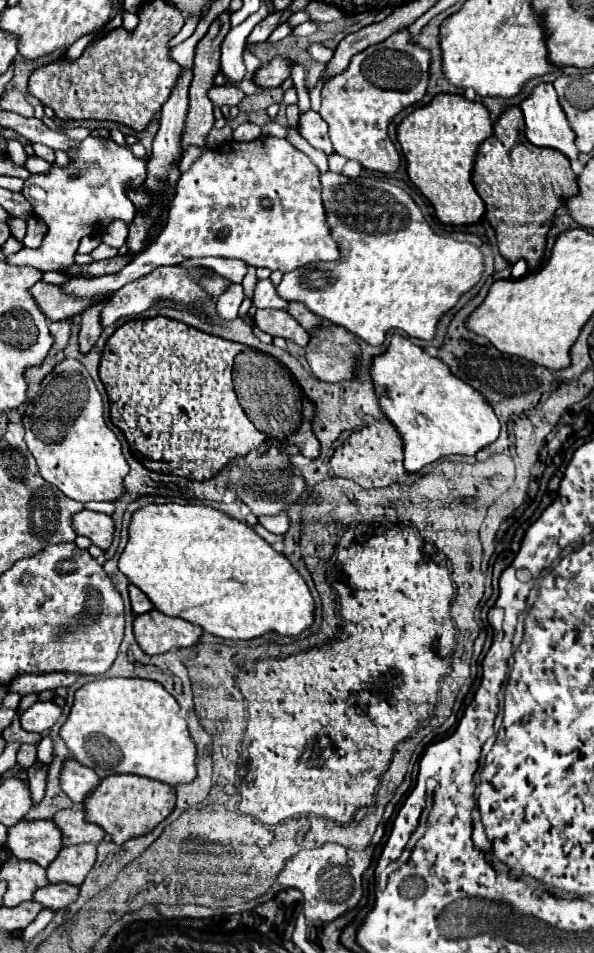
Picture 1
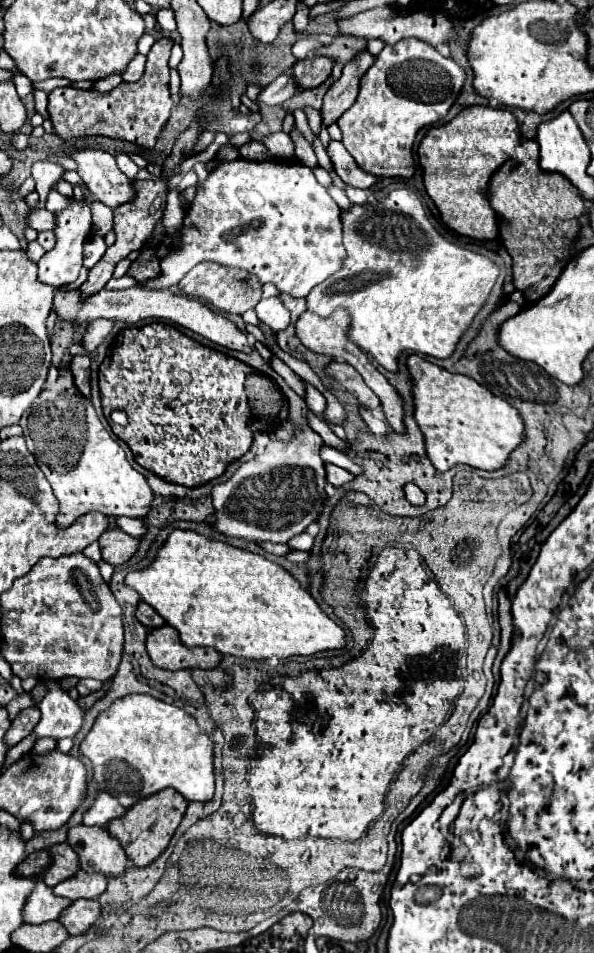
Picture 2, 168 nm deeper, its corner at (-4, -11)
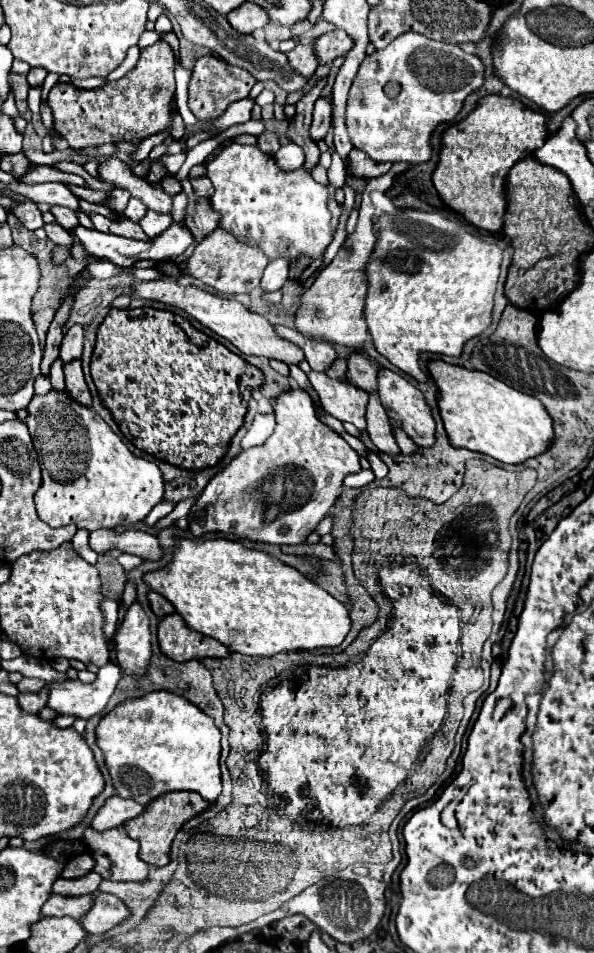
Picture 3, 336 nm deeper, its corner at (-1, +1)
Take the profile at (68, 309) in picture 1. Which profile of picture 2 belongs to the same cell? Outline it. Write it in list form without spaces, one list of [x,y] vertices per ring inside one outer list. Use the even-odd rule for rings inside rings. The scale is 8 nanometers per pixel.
[[[133,286],[127,290],[101,290],[87,298],[81,296],[81,290],[57,290],[55,300],[53,300],[53,312],[57,314],[59,320],[67,320],[73,324],[91,324],[97,318],[123,320],[123,322],[131,322],[131,324],[145,320],[145,318],[169,320],[179,326],[185,326],[185,328],[193,330],[195,334],[199,334],[219,346],[225,346],[225,348],[239,350],[239,352],[251,352],[251,348],[253,348],[253,346],[249,346],[247,336],[231,320],[223,318],[221,314],[217,314],[215,310],[211,310],[209,306],[205,306],[199,300],[193,300],[189,296],[171,294],[169,290],[149,290],[149,288]]]

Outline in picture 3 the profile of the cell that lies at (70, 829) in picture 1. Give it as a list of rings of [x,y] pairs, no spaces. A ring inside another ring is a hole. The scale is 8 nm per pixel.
[[[88,828],[84,832],[84,844],[98,862],[94,872],[114,882],[144,882],[148,880],[150,866],[140,860],[140,844],[132,840],[124,828],[112,828],[96,832]]]

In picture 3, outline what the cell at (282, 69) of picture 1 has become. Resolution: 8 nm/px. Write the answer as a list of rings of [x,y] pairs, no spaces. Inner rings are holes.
[[[332,30],[320,36],[314,44],[316,44],[316,54],[320,58],[320,64],[326,64],[338,56],[346,56],[354,46],[354,40],[342,30]]]

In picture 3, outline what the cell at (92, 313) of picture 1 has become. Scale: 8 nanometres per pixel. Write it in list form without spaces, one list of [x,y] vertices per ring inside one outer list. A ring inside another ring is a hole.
[[[74,360],[74,362],[66,364],[64,374],[66,374],[66,392],[68,392],[68,396],[72,400],[78,400],[78,404],[92,406],[92,396],[90,396],[90,390],[86,386],[86,380],[84,380],[80,360]]]

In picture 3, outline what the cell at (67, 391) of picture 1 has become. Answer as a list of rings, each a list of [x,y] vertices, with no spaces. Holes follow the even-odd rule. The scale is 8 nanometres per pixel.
[[[50,390],[46,396],[34,396],[30,406],[30,416],[26,426],[32,434],[34,448],[38,452],[38,462],[42,468],[42,486],[34,496],[36,512],[42,522],[48,526],[66,526],[74,524],[78,530],[100,530],[100,528],[118,528],[132,526],[142,522],[148,512],[162,502],[164,498],[164,478],[160,468],[154,462],[148,462],[140,456],[134,456],[128,446],[112,432],[112,428],[90,408],[74,402],[66,392]]]

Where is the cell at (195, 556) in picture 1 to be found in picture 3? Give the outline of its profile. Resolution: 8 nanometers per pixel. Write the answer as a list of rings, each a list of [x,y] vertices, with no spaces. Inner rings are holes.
[[[178,538],[178,542],[180,548],[176,550],[172,562],[164,570],[148,572],[144,580],[152,590],[174,604],[186,626],[222,642],[230,652],[240,652],[248,656],[274,656],[278,652],[332,648],[340,646],[350,632],[352,620],[348,608],[326,590],[322,590],[316,582],[300,574],[296,568],[290,568],[264,552],[248,550],[234,540]]]

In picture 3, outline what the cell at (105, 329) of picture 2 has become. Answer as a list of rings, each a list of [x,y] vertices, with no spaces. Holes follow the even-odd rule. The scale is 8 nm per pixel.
[[[72,326],[60,346],[60,360],[68,364],[70,360],[78,360],[82,356],[82,326]]]

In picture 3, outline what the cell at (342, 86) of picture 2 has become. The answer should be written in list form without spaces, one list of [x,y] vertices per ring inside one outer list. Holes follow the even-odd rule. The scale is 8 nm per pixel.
[[[320,98],[314,106],[314,118],[312,118],[312,126],[310,126],[310,138],[314,142],[320,142],[326,138],[330,128],[330,102]]]

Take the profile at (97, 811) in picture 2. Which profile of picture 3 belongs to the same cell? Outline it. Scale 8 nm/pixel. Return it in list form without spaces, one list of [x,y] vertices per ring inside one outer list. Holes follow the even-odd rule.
[[[114,796],[96,814],[96,818],[92,820],[92,828],[98,832],[110,830],[110,828],[120,828],[124,822],[140,816],[142,812],[144,812],[144,806],[136,804],[134,800],[124,800],[120,796]]]

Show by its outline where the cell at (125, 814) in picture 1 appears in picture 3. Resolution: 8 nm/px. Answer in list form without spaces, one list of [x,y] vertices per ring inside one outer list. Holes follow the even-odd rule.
[[[170,792],[170,794],[164,794],[164,796],[156,798],[152,804],[148,804],[142,816],[130,820],[130,824],[126,822],[124,830],[126,830],[126,834],[130,838],[140,842],[140,846],[142,846],[140,848],[140,858],[146,864],[166,866],[170,862],[170,848],[172,848],[172,842],[174,842],[174,836],[178,834],[178,830],[188,820],[192,820],[198,814],[202,814],[208,806],[210,806],[210,802],[206,802],[196,792]]]

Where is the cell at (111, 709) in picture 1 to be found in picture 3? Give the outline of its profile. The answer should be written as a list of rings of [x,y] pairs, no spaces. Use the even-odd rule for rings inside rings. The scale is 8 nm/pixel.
[[[162,690],[162,692],[150,692],[136,700],[126,700],[102,718],[102,722],[96,728],[96,736],[98,736],[96,742],[106,756],[106,766],[110,768],[116,794],[120,798],[132,798],[138,804],[146,806],[162,794],[190,790],[198,792],[208,802],[216,802],[216,798],[222,792],[220,766],[218,766],[220,730],[210,716],[200,712],[190,700],[182,696]]]

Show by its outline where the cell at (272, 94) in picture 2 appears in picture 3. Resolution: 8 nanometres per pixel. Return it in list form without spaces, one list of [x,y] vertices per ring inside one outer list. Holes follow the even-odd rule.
[[[306,44],[306,46],[296,46],[292,52],[288,52],[286,54],[288,56],[288,60],[290,60],[290,64],[292,64],[292,68],[300,74],[300,76],[304,76],[304,78],[310,78],[314,72],[316,72],[316,68],[318,68],[318,56],[316,56],[316,52],[314,52],[314,44]]]

